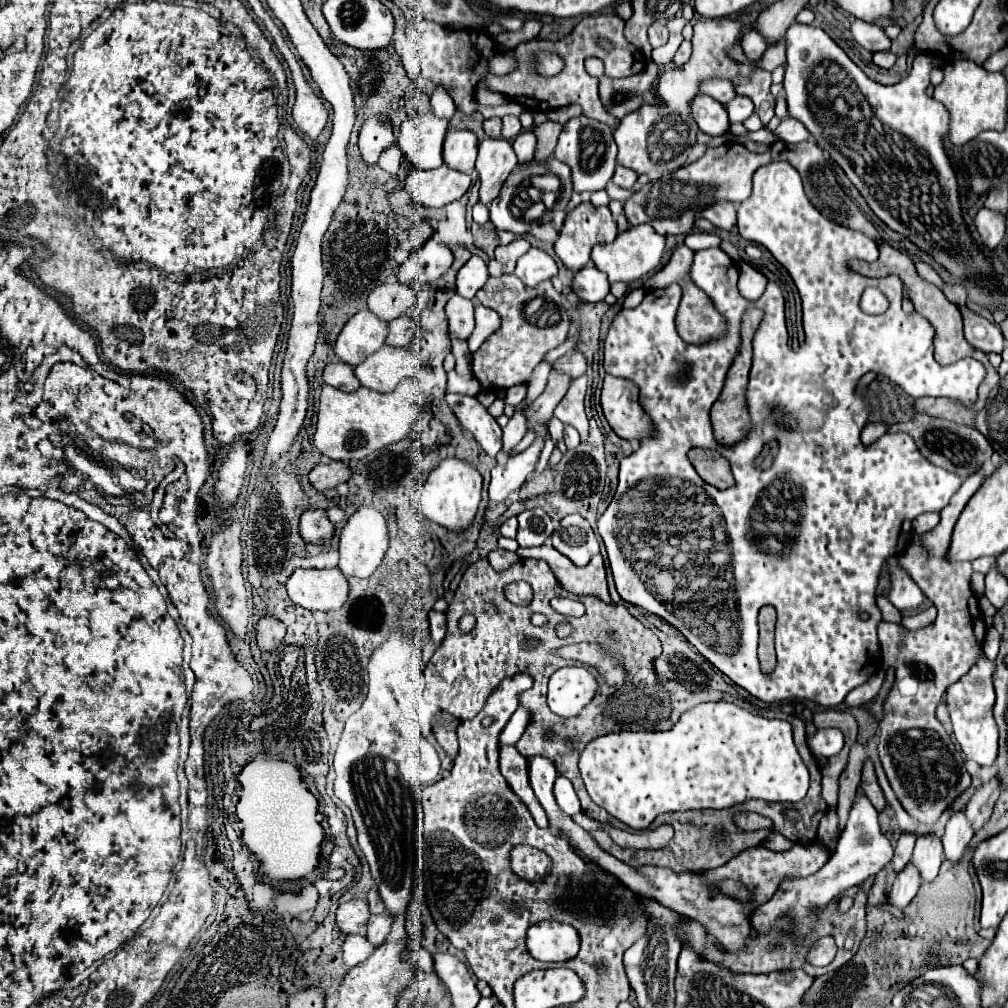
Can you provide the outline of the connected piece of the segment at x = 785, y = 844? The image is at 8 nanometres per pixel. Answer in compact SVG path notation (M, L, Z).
M771 834L771 836L767 838L767 842L765 842L765 848L775 850L775 852L785 852L785 850L791 850L793 846L795 846L795 844L793 844L791 840L783 838L781 834Z

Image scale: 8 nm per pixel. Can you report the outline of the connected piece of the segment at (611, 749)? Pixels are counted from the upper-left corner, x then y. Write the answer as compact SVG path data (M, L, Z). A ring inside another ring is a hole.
M705 702L687 710L667 732L619 732L591 740L579 754L579 774L591 800L631 828L647 828L659 814L675 810L723 810L749 800L799 802L809 788L809 772L785 720L767 720L729 702Z

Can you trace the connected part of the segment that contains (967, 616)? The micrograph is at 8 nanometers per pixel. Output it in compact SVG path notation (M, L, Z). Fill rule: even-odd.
M981 472L961 484L951 502L941 510L939 526L923 536L915 536L905 554L899 556L901 568L939 610L937 620L915 632L903 630L891 622L879 624L883 664L895 666L897 670L895 686L885 700L887 714L879 724L879 758L901 806L921 824L935 824L955 798L971 786L965 762L955 750L943 724L935 718L935 708L943 700L947 688L959 682L959 678L973 666L987 632L977 598L969 584L973 572L971 562L953 562L947 558L955 522L979 486ZM899 642L905 642L905 648L899 648Z

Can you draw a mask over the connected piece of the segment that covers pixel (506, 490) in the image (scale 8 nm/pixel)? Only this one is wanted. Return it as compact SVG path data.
M541 430L539 438L525 452L507 458L505 464L497 464L491 470L489 506L487 508L505 502L511 492L515 492L515 490L521 488L521 484L527 480L527 476L535 470L535 464L539 460L539 452L543 448L545 436L547 436L547 430Z

